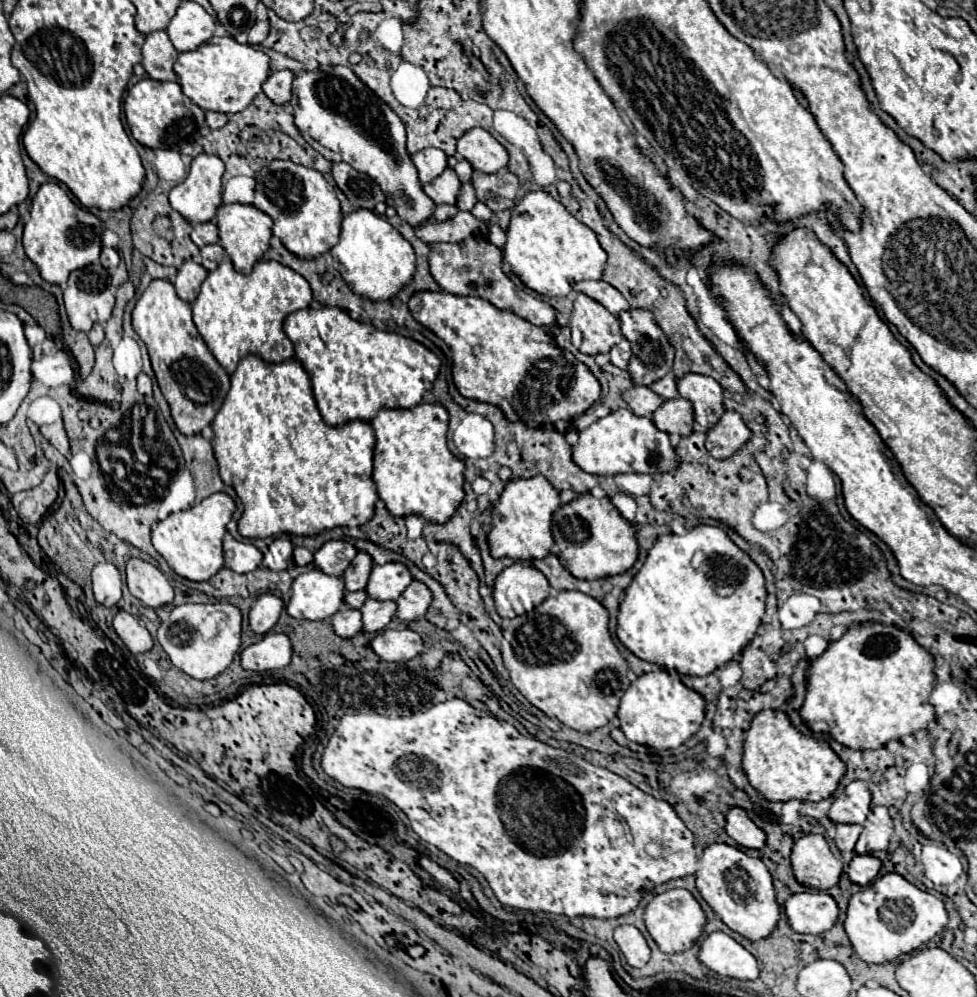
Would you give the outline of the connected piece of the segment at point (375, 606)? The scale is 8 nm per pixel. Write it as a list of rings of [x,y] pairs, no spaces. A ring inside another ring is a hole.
[[[368,598],[364,602],[364,606],[360,608],[360,612],[362,612],[364,630],[366,632],[380,632],[390,624],[392,616],[396,614],[396,602],[392,602],[392,600],[382,602],[382,600]]]

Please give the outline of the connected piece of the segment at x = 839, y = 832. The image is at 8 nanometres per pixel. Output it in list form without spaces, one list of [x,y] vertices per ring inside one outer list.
[[[836,824],[836,836],[834,842],[840,852],[852,852],[856,846],[856,840],[862,832],[860,824]]]

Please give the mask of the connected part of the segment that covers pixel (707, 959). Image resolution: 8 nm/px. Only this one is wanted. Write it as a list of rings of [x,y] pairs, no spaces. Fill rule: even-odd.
[[[720,930],[710,932],[704,938],[698,950],[698,960],[706,968],[722,976],[740,978],[740,980],[754,980],[758,978],[760,972],[756,958],[742,944],[738,944],[734,938],[730,938]]]

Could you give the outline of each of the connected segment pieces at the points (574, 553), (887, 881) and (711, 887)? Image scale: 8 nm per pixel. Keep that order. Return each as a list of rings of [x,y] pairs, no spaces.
[[[582,494],[568,504],[562,504],[552,516],[552,536],[558,556],[570,574],[582,580],[596,580],[624,574],[638,558],[638,542],[632,524],[620,516],[608,496],[596,498]]]
[[[884,874],[870,886],[856,892],[846,908],[844,930],[850,938],[854,952],[870,964],[882,964],[896,960],[902,954],[910,954],[934,938],[948,922],[946,906],[940,898],[916,888],[900,874]]]
[[[710,844],[702,856],[700,856],[700,870],[696,872],[696,888],[700,892],[700,896],[706,900],[706,904],[714,910],[714,914],[734,932],[746,936],[748,940],[756,942],[766,938],[772,928],[778,922],[780,916],[780,908],[776,904],[776,896],[774,896],[774,886],[772,886],[772,876],[768,872],[768,868],[764,866],[764,862],[760,858],[752,858],[748,854],[744,854],[742,850],[728,846],[728,844]]]

